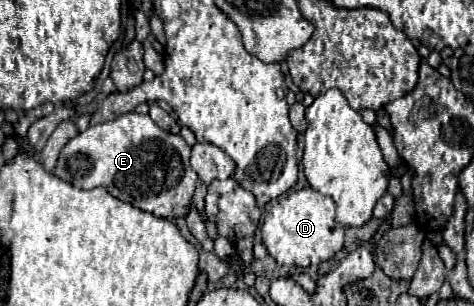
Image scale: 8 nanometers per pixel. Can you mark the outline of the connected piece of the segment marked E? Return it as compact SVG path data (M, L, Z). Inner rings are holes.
M129 112L111 122L89 126L77 134L59 154L53 174L77 188L107 188L115 198L151 212L159 218L185 218L193 204L193 192L199 176L189 164L191 148L181 136L161 130L149 114Z

